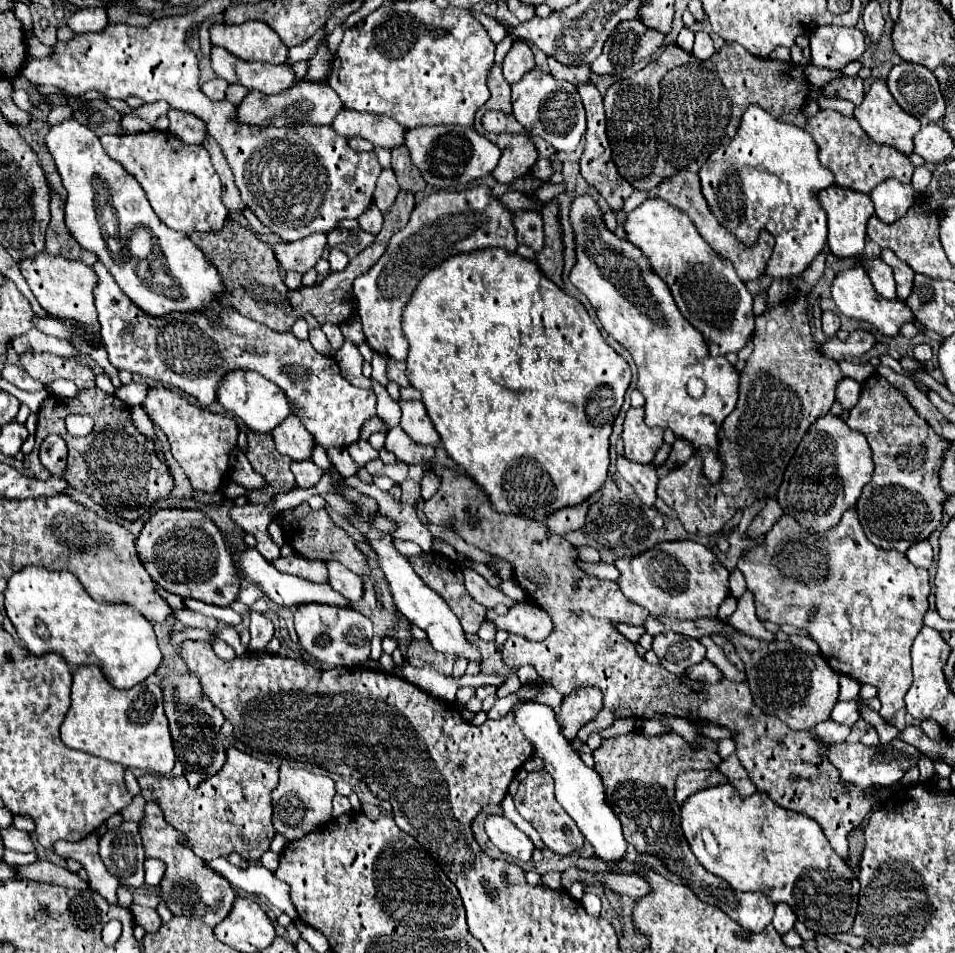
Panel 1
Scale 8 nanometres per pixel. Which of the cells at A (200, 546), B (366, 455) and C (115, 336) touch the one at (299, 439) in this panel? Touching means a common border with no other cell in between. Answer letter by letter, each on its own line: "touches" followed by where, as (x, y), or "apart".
A: apart
B: apart
C: touches (304, 427)

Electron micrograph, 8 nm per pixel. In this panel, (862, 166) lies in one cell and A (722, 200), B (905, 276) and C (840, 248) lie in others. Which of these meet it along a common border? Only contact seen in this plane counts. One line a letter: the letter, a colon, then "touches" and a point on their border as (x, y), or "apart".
A: touches (818, 154)
B: apart
C: touches (851, 188)

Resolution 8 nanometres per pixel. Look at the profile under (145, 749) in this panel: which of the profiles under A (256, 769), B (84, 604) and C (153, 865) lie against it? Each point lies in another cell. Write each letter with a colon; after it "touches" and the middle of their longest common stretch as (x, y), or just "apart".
A: touches (154, 773)
B: touches (109, 680)
C: apart

